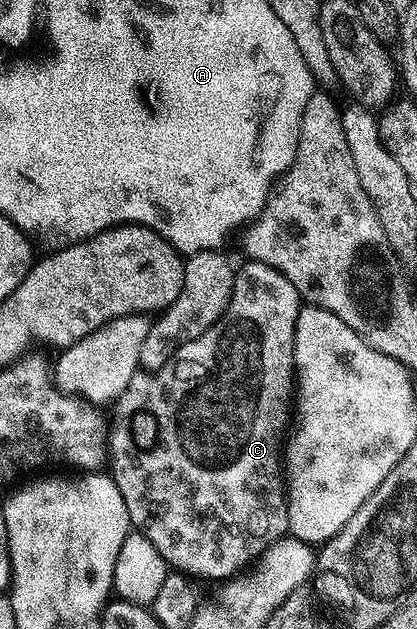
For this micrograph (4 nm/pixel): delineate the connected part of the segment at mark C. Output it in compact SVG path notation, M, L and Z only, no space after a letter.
M247 260L245 264L243 269L237 270L234 290L222 316L217 321L209 322L203 333L201 330L189 341L185 341L174 352L174 357L164 363L164 367L157 371L134 373L128 387L124 387L117 401L113 402L114 414L108 417L108 473L113 477L116 487L120 487L120 495L124 495L124 507L128 507L131 526L146 535L171 570L183 571L188 575L196 573L200 577L211 577L214 581L223 580L222 582L237 578L243 571L249 570L270 545L287 536L290 528L284 484L284 434L292 417L292 398L296 393L294 336L300 298L296 287L292 287L286 276L272 266L251 260Z

